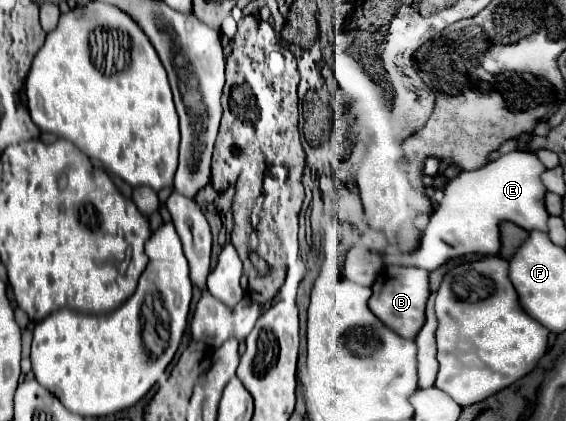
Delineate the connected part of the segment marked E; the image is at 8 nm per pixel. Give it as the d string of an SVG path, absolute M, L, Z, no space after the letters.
M513 151L497 157L495 161L483 165L483 169L459 173L445 185L443 201L437 205L431 221L421 237L421 247L403 257L403 265L423 267L433 271L441 267L447 259L463 257L469 253L497 255L501 249L499 223L511 221L527 231L541 229L547 231L549 213L543 205L545 189L541 183L543 163L535 153Z

